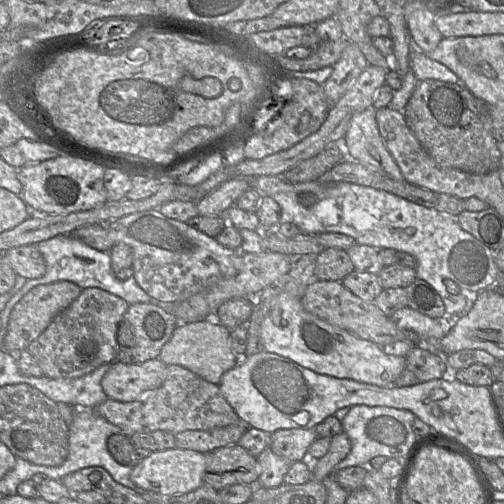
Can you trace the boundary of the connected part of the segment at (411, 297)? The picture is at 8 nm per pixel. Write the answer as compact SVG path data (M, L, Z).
M423 279L416 280L406 288L408 306L431 318L441 318L446 309L439 293Z

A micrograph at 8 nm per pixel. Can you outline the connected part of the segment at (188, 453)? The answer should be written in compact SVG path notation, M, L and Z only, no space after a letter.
M175 447L151 452L149 456L133 466L130 478L138 487L144 490L172 497L191 492L200 487L204 483L205 469L205 453Z

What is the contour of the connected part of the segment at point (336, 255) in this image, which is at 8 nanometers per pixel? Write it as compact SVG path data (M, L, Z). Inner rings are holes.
M324 248L316 255L316 279L342 281L353 270L354 265L346 250Z

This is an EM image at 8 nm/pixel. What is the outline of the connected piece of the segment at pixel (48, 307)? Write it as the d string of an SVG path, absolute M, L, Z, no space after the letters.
M57 281L35 286L29 290L14 306L10 313L3 350L17 355L26 350L50 324L56 315L66 309L81 293L82 288L71 281Z

